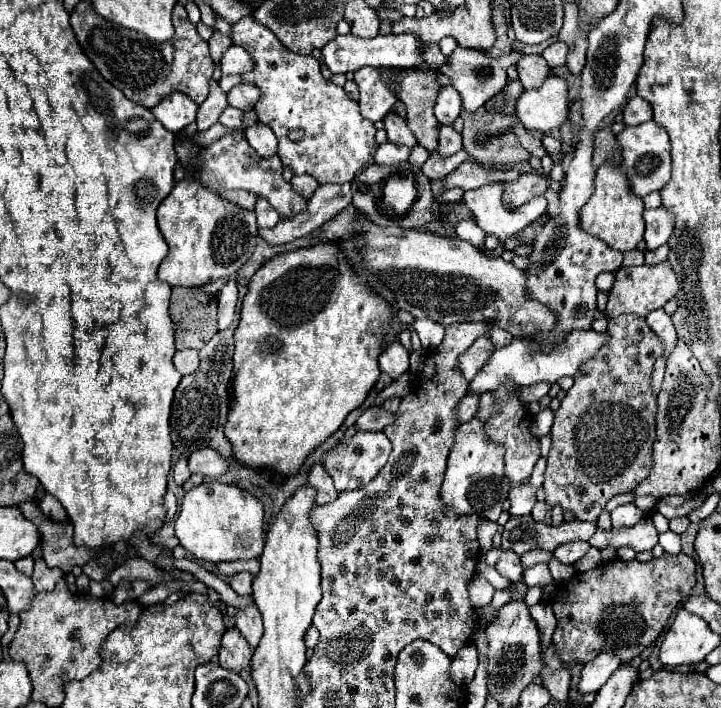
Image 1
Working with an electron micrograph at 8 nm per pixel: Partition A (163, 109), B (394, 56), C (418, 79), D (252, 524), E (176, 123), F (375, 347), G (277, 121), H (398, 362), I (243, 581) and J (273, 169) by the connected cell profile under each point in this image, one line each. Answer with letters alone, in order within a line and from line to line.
A E
B
C
D
F
G
H
I
J

